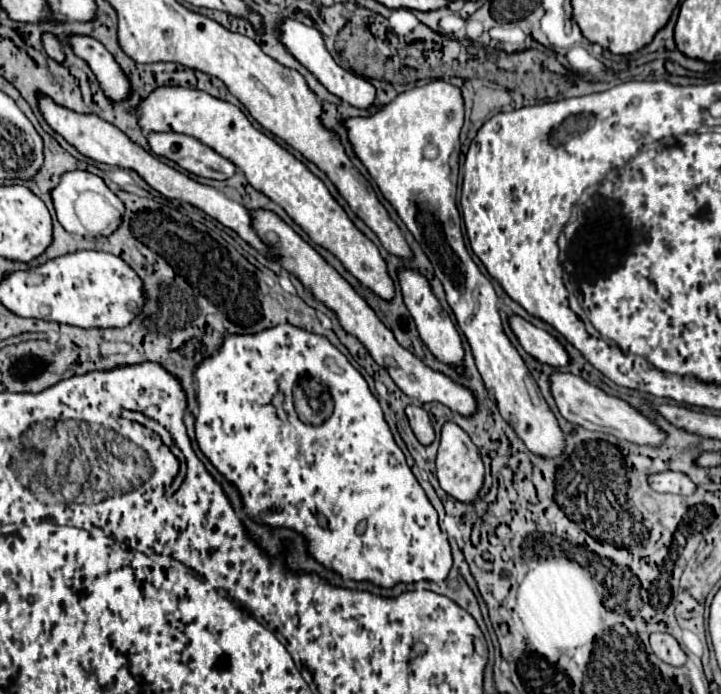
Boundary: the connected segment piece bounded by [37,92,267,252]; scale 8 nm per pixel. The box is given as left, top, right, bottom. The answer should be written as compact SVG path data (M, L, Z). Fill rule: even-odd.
M37 92L37 102L39 102L39 112L43 114L45 122L57 132L61 134L71 146L75 146L83 156L95 160L95 162L103 162L103 164L109 164L109 166L119 166L119 168L129 168L129 170L135 170L153 190L161 192L163 196L167 198L175 198L175 200L183 200L183 202L189 202L191 206L203 210L205 214L209 214L211 218L219 220L223 226L235 230L247 244L251 244L253 248L257 250L263 250L267 252L267 246L259 240L259 236L255 234L255 230L251 228L251 218L249 218L249 212L243 204L235 202L235 200L229 200L221 190L215 190L211 186L203 186L195 180L191 180L187 174L183 172L177 172L175 168L159 162L153 154L145 152L141 146L137 146L135 142L131 142L119 128L115 128L113 124L101 120L99 116L95 114L79 114L79 112L73 112L69 108L63 108L59 104L55 104L49 96L43 96L41 92Z

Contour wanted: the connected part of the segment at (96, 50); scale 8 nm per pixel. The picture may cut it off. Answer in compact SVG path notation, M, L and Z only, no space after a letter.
M73 34L67 38L71 50L83 58L91 70L95 72L99 84L103 86L105 94L111 100L125 100L129 94L129 82L127 78L123 78L123 70L119 70L119 64L115 62L115 58L111 58L111 54L107 52L107 48L91 38L91 36L81 36L81 34Z

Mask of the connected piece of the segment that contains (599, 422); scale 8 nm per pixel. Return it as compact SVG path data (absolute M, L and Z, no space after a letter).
M555 370L549 376L549 384L551 384L551 394L555 398L555 404L561 412L561 416L573 424L579 424L587 430L597 430L597 432L607 432L613 434L621 440L629 440L635 444L649 444L649 446L659 446L659 442L663 442L665 434L659 430L659 426L655 426L653 422L649 422L647 418L643 418L637 410L633 410L627 402L605 394L603 390L599 390L597 386L585 382L583 378L569 374L569 372L559 372Z

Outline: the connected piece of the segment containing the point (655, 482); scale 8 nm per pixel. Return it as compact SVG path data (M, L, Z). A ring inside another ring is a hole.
M665 470L665 472L649 476L649 486L655 492L681 494L681 496L691 496L697 490L695 482L689 476L685 476L683 472L673 472L673 470Z

